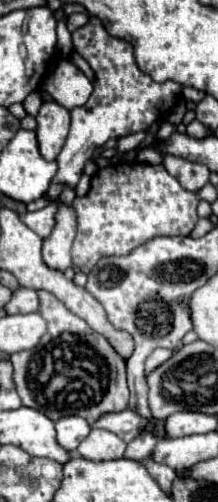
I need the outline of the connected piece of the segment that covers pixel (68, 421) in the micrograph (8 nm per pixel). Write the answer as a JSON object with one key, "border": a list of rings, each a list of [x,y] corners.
{"border":[[[79,416],[61,418],[55,422],[55,428],[57,428],[57,442],[69,452],[75,452],[79,442],[83,438],[87,438],[87,434],[91,432],[87,420],[79,418]]]}

